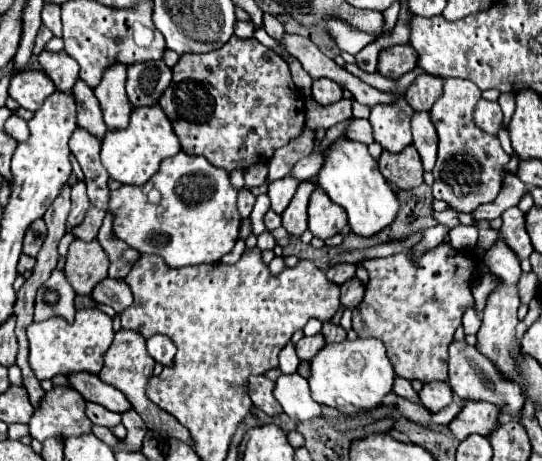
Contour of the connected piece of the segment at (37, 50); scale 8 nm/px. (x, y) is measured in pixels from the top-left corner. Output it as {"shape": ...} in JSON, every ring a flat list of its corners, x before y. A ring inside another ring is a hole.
{"shape":[[44,25,38,29,38,35,36,35,36,43,34,43,34,55,40,55,42,53,42,49,44,49,44,45,48,43,52,39,52,31,48,31]]}

